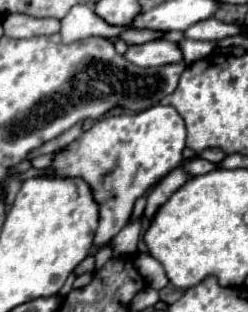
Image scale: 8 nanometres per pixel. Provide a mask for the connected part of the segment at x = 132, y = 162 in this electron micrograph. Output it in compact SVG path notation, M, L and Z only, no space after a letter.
M156 105L136 115L102 117L96 125L82 133L72 145L62 149L52 167L58 177L82 177L100 203L100 225L94 235L94 247L104 247L128 223L134 201L158 179L176 167L186 167L188 175L204 175L218 167L210 161L182 163L184 121L170 105Z

